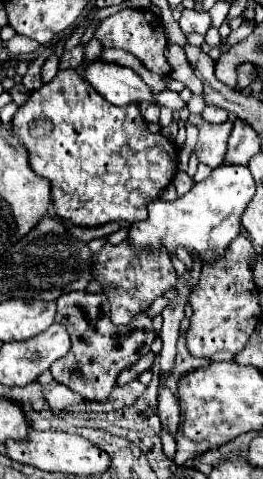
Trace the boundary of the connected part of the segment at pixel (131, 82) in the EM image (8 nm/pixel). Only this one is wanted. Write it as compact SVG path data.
M99 60L85 70L85 80L115 106L157 104L161 108L167 106L173 112L181 112L187 106L177 92L163 90L155 94L137 72L117 64L105 64Z

